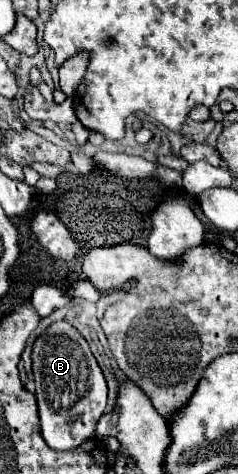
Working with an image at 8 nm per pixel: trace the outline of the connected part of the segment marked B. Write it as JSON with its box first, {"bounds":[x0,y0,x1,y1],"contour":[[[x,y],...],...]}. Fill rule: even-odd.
{"bounds":[31,322,107,452],"contour":[[[53,322],[41,336],[37,336],[31,360],[41,436],[47,446],[63,452],[93,438],[97,422],[105,412],[107,384],[87,340],[69,322]]]}

